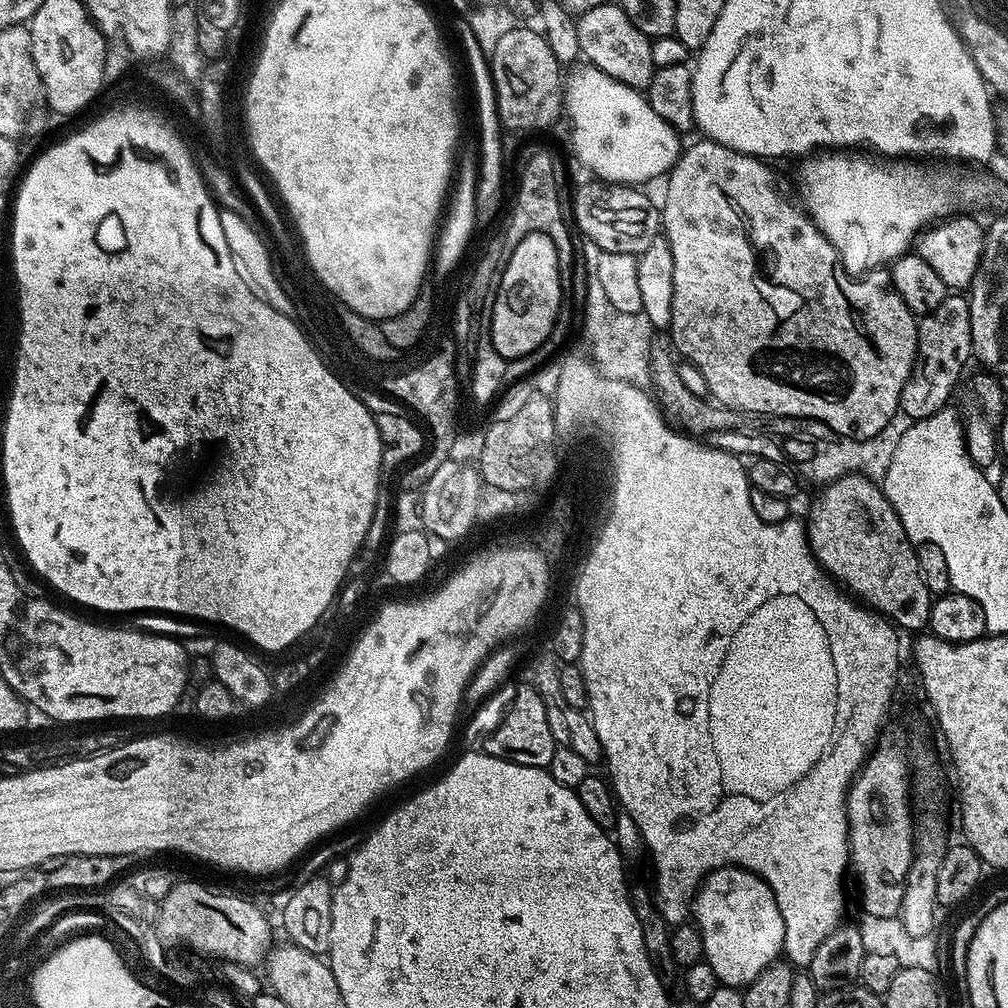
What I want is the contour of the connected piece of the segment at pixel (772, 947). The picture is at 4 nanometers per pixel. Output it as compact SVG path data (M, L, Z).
M713 868L695 889L690 916L700 934L703 963L710 966L721 985L743 989L781 959L784 923L778 902L768 883L749 868Z

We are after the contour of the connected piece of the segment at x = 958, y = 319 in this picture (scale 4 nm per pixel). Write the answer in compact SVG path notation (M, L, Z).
M949 294L930 314L919 317L916 325L916 360L912 375L900 395L899 411L908 415L909 421L930 418L951 400L952 391L960 380L960 371L973 359L972 331L970 330L969 297Z

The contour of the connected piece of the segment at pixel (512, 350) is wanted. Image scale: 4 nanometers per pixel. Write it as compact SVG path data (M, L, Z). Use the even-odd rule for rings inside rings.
M528 232L515 246L514 252L505 266L505 272L502 274L501 285L498 286L492 312L494 326L490 330L490 339L494 350L502 358L515 362L520 356L530 354L536 347L540 347L546 342L555 326L555 320L562 311L560 299L565 299L566 296L560 285L561 271L559 252L555 248L554 242L544 232Z

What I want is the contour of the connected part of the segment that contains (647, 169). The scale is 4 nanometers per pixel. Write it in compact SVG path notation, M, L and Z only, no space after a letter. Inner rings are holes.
M591 66L576 68L562 84L562 112L568 115L568 136L572 139L572 152L584 168L593 172L595 179L609 184L644 186L647 180L667 177L682 155L681 133L671 128L650 106L643 91L610 78L602 70Z

